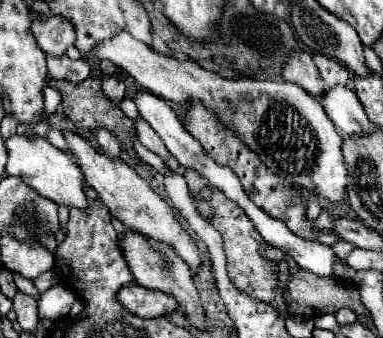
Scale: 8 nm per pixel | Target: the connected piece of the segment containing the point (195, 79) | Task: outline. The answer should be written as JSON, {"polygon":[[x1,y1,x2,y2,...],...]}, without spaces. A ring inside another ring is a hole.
{"polygon":[[118,30,118,34,114,34,112,38,98,42,88,54,82,54,76,46,70,46,66,50,66,54,74,60,92,56,102,62,104,60,114,62,124,72,128,72,132,78,136,78,136,82,142,90,148,90,164,100,172,100,172,102,200,100,200,102,204,102,210,110,214,110,222,118,222,122,232,126,234,132,238,132,238,136,244,138,244,142,262,158,262,162,266,162,266,166,270,166,270,170,274,170,274,174,278,174,282,180,286,180,288,184,306,188,310,192,316,192,320,198,326,198,332,204,342,200,344,188,346,188,346,166,344,166,344,158,342,158,342,150,340,150,342,138,336,132,336,126,324,114,318,98,308,94,298,84,284,82,284,80,254,80,254,78,246,78,246,76,224,78,218,72,202,68,194,60,178,60,176,56,158,54,148,44,134,40,126,30]]}

